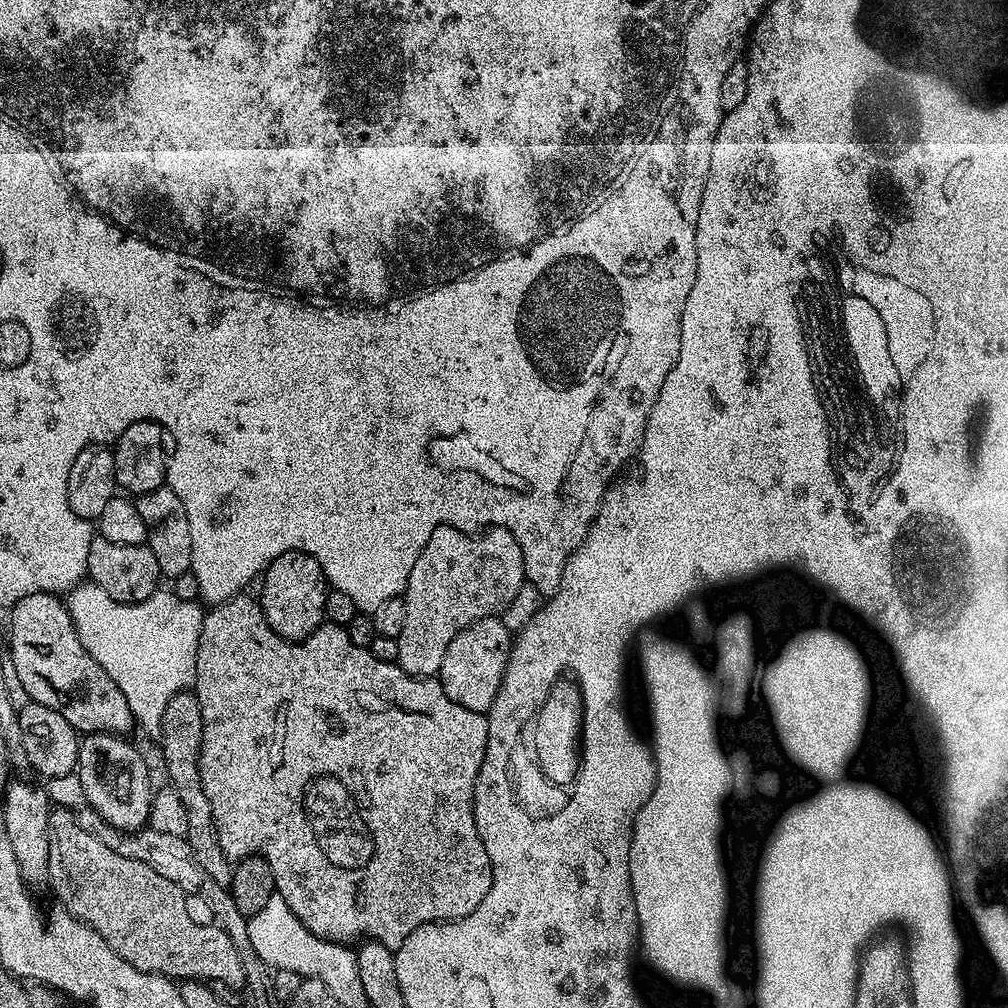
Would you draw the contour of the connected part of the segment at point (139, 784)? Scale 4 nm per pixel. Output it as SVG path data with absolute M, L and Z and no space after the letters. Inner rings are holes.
M106 732L85 735L80 741L78 773L86 804L97 811L107 823L113 824L124 832L135 832L149 823L154 783L152 784L151 778L148 777L148 764L144 761L143 754L134 745L127 744L124 740L127 739Z

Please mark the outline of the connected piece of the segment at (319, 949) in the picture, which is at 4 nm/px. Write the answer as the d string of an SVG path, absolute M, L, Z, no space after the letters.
M278 894L258 910L248 921L248 943L251 951L256 953L258 958L265 961L272 970L294 970L299 976L310 980L321 980L339 998L344 992L344 980L342 972L346 970L342 966L343 943L335 940L323 940L318 938L306 926L302 926L300 919L286 906L286 902Z

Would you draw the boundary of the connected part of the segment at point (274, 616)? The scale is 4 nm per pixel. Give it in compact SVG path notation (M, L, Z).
M287 552L278 558L274 558L274 562L270 562L270 566L264 569L262 573L263 580L264 585L261 586L260 593L258 593L260 609L264 612L266 622L283 640L291 640L293 642L305 640L321 624L325 623L324 607L326 606L330 585L324 579L322 566L318 566L318 562L314 558L310 558L310 554L305 552Z

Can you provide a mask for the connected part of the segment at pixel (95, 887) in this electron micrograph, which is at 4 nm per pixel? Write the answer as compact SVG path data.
M57 807L48 817L50 830L50 862L48 863L48 884L56 891L61 900L63 911L88 924L100 937L130 966L143 972L153 972L169 977L177 982L199 980L215 982L217 985L229 984L238 989L245 983L244 959L242 952L235 948L234 942L213 923L198 926L186 915L186 895L183 890L162 878L145 862L134 858L122 857L110 850L109 846L98 838L86 834L78 826L75 811L67 807Z

